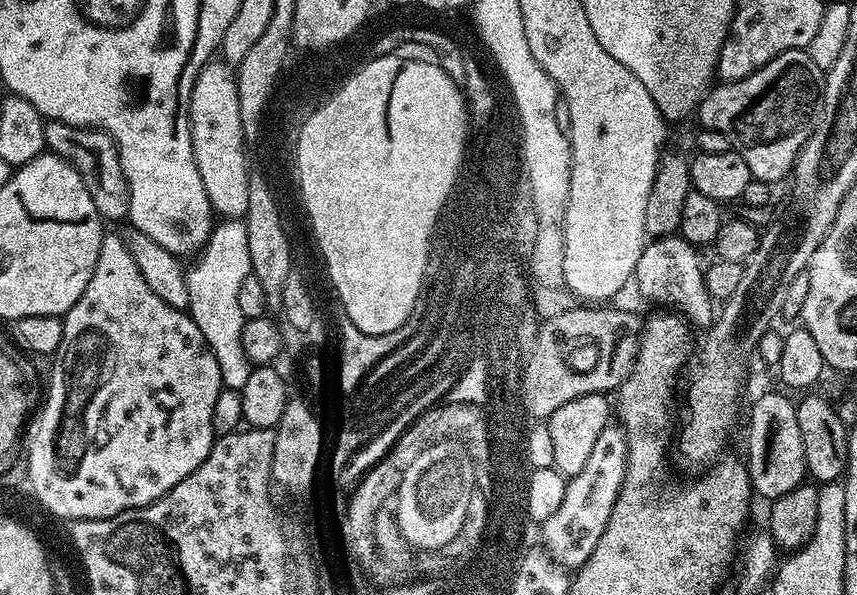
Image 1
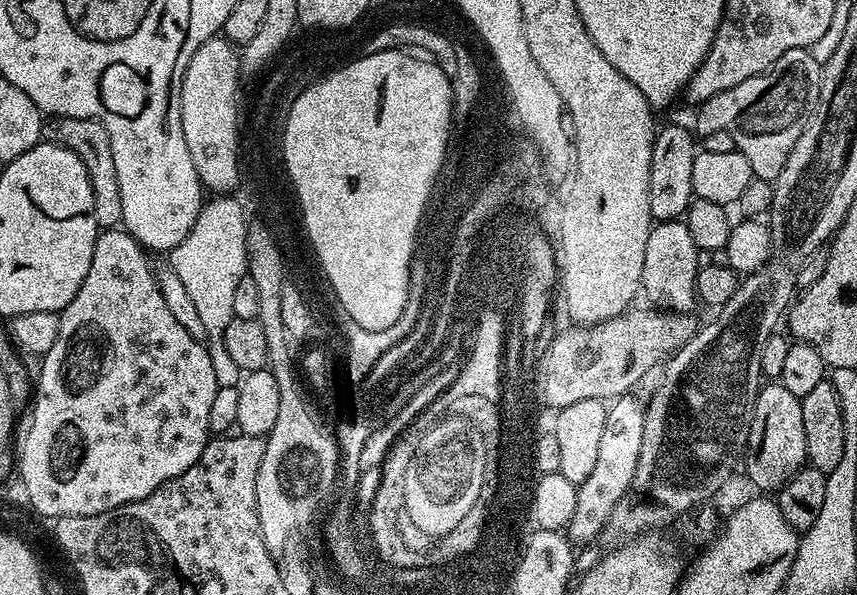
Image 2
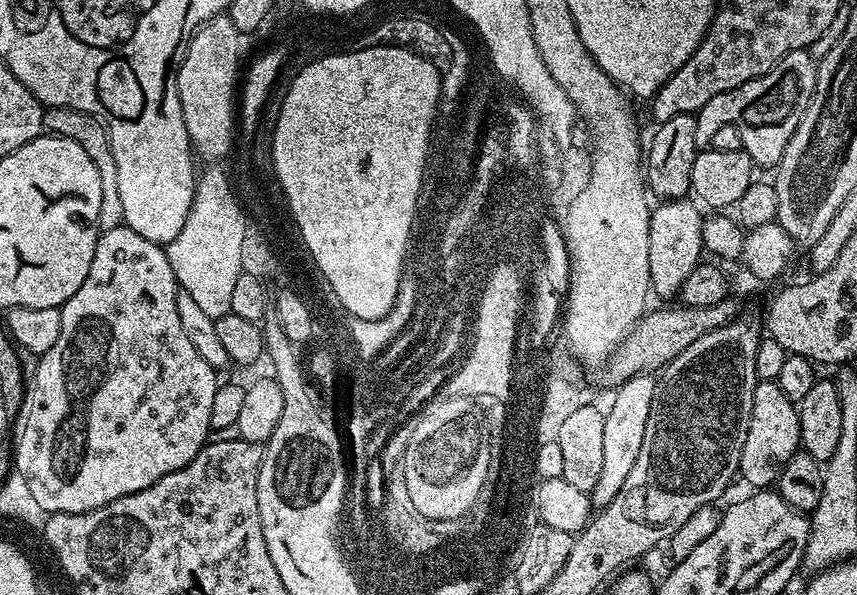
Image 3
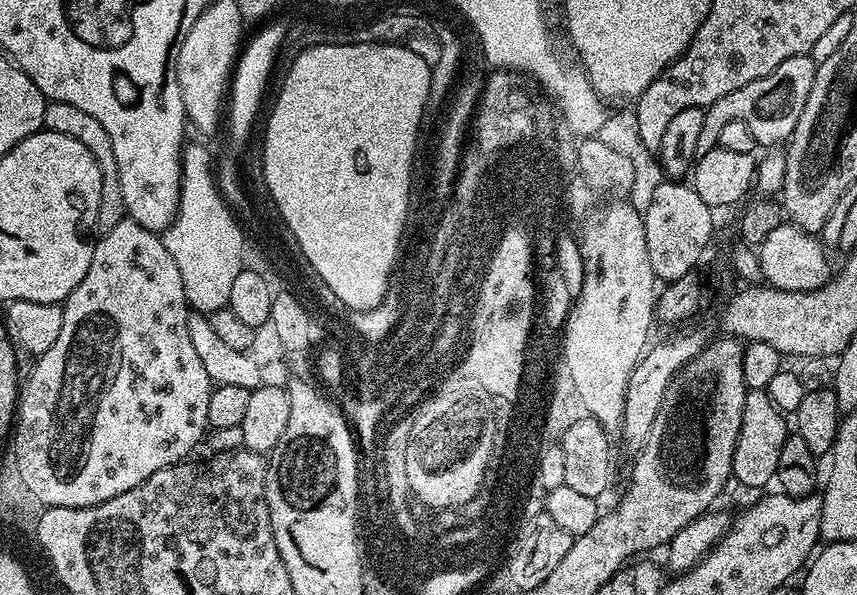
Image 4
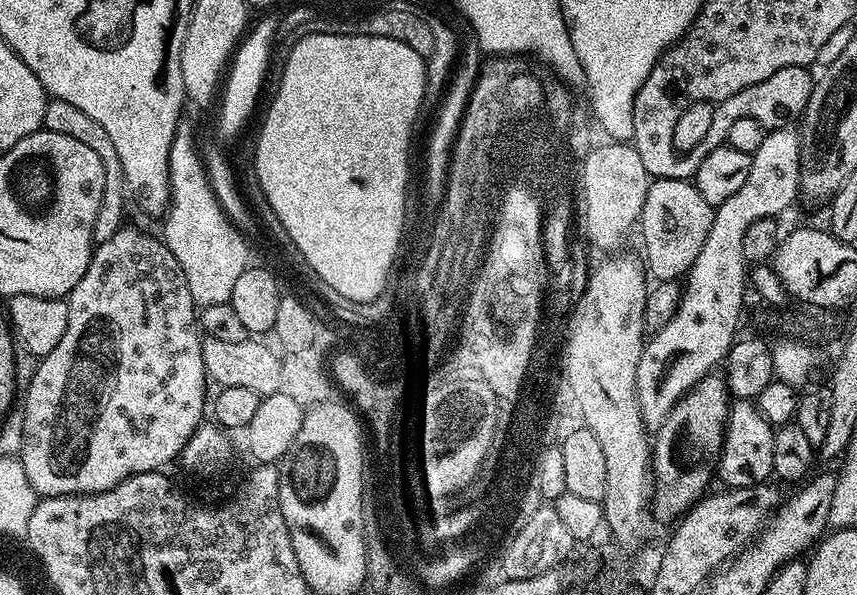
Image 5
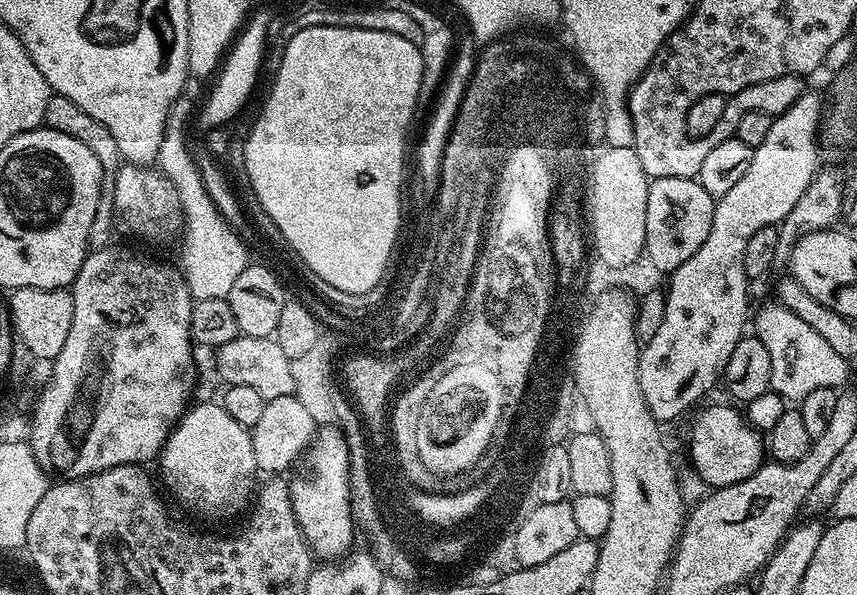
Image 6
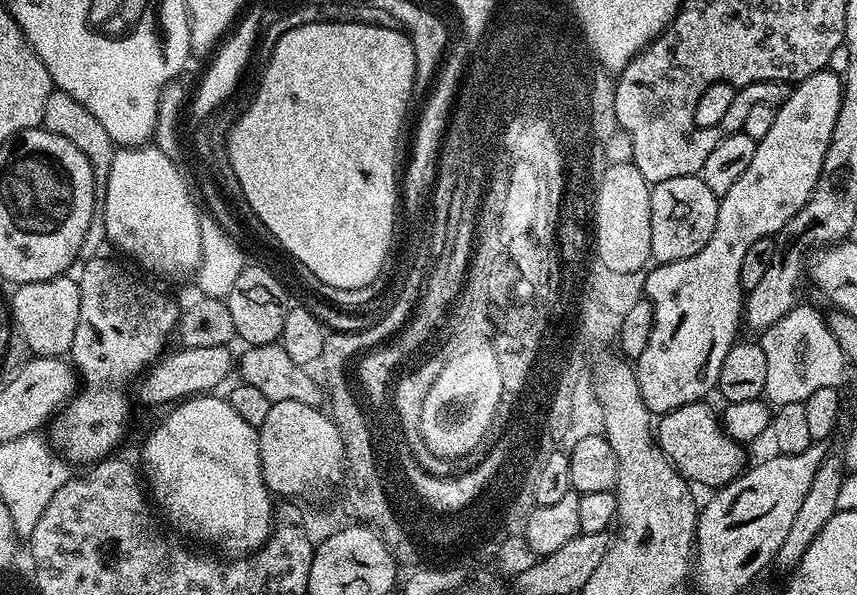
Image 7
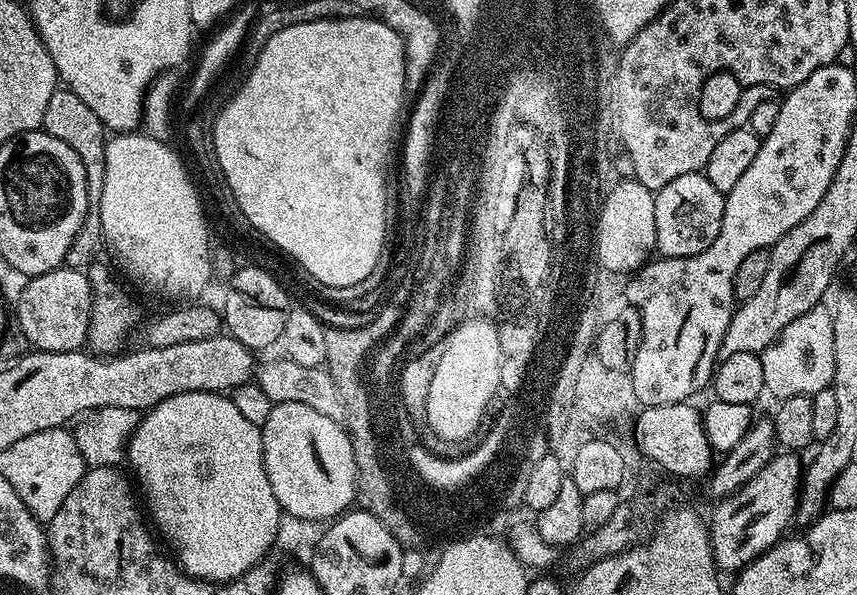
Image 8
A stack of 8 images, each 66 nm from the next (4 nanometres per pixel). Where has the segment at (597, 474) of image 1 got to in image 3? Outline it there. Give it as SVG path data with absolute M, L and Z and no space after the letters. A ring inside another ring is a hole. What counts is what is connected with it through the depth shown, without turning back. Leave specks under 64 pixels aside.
M641 374L626 380L617 388L611 397L612 405L604 412L602 426L602 474L598 474L598 482L590 493L590 504L593 509L604 508L622 490L622 482L626 482L626 474L630 474L634 461L638 458L638 450L642 450L642 434L646 434L646 418L650 414L650 402L654 398L656 380L651 375Z

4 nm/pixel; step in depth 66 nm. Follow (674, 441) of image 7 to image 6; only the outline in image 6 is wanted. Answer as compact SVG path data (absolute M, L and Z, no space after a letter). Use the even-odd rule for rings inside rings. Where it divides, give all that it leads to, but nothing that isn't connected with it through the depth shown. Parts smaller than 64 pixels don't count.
M728 404L701 407L696 425L688 432L688 456L692 459L692 468L712 490L746 482L750 474L757 472L766 463L765 437L748 423L747 415L741 409L739 412L731 408L736 406Z

